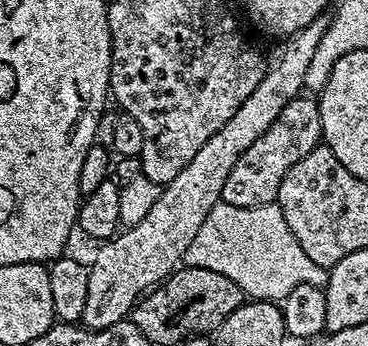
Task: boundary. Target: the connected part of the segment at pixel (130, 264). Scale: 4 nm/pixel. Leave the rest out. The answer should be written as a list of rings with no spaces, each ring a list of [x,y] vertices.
[[[326,16],[318,17],[313,19],[313,23],[298,29],[292,37],[286,38],[282,42],[283,50],[280,51],[279,58],[268,64],[267,74],[261,79],[261,83],[257,83],[253,95],[249,95],[249,99],[245,99],[245,103],[237,107],[237,115],[233,115],[233,119],[229,119],[229,123],[225,123],[225,127],[221,127],[221,131],[217,131],[217,135],[213,135],[209,143],[205,143],[205,147],[201,147],[201,151],[193,155],[193,159],[189,159],[189,164],[178,173],[177,179],[162,186],[162,193],[153,207],[149,208],[149,213],[139,223],[128,226],[98,246],[99,251],[93,263],[90,262],[88,266],[89,286],[80,320],[84,328],[103,330],[105,327],[116,325],[130,314],[146,291],[154,289],[159,282],[180,268],[189,251],[189,243],[193,243],[197,231],[201,231],[201,223],[205,223],[209,211],[213,211],[213,207],[220,204],[225,179],[229,179],[229,171],[233,171],[237,159],[241,159],[241,155],[245,155],[245,151],[249,151],[249,147],[253,147],[253,143],[257,143],[257,139],[261,139],[261,135],[265,135],[269,127],[273,127],[273,119],[277,119],[277,115],[285,111],[285,107],[293,98],[304,92],[305,71],[309,71],[309,62],[317,52],[317,43],[321,43],[321,35],[325,35],[327,22]]]

